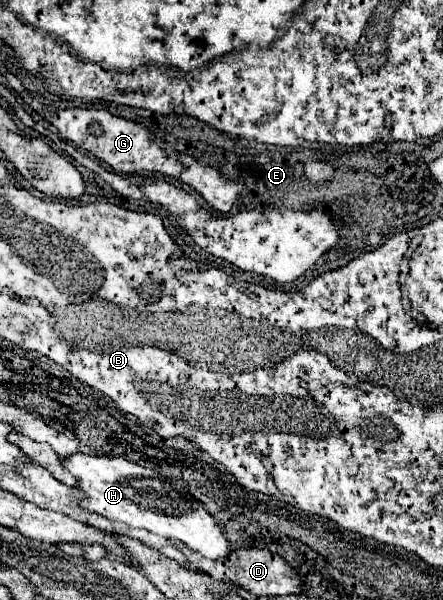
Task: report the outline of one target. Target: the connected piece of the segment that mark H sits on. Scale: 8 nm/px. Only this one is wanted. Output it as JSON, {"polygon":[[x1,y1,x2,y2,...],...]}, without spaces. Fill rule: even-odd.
{"polygon":[[71,454,61,462,79,482,79,490,85,498,77,498,79,506,89,512,97,512,109,520,123,522,127,526,145,528,159,536,177,538,191,546,195,552,209,560,223,558,231,552,221,528,215,524,213,516,187,492,179,492,165,478,159,478,155,470,129,462,125,458,91,456,91,454]]}

